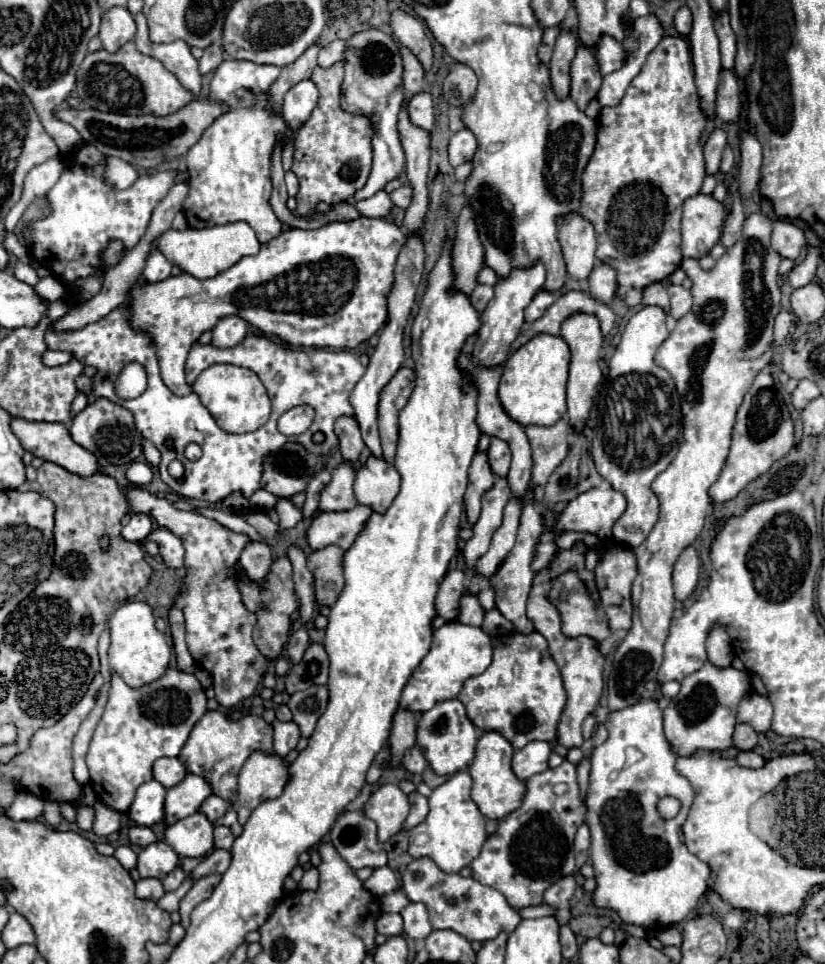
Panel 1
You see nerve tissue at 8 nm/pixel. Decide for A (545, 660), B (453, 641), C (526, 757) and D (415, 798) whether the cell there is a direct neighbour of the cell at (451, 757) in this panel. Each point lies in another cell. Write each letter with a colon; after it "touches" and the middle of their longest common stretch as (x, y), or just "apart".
A: touches (467, 715)
B: touches (436, 703)
C: apart
D: apart

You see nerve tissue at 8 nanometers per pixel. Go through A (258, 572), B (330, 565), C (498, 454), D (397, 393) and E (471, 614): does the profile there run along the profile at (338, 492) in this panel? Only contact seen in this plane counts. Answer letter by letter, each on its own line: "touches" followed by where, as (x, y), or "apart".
A: apart
B: apart
C: apart
D: apart
E: apart

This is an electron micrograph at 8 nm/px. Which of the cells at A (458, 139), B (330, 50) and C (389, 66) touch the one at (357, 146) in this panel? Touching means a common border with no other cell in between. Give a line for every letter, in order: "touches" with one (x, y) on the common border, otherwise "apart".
A: apart
B: touches (330, 66)
C: touches (370, 123)

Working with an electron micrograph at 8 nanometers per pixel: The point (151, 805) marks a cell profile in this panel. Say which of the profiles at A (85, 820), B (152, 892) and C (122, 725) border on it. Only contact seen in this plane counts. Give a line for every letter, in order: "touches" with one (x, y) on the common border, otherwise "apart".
A: apart
B: apart
C: touches (136, 792)

